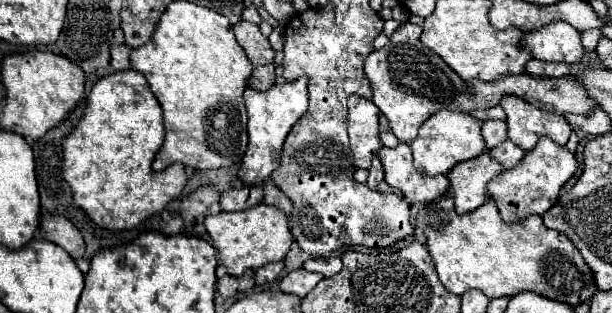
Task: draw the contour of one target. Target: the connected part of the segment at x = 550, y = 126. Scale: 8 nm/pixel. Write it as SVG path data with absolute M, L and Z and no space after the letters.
M505 96L501 100L501 108L507 114L507 136L525 152L531 150L543 136L549 136L559 146L567 144L571 126L563 116L543 112L517 96Z

